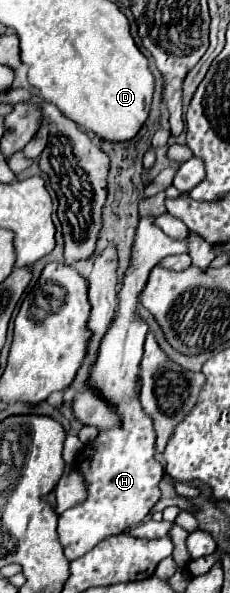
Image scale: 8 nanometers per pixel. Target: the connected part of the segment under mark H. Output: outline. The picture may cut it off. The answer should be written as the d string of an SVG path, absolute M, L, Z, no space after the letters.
M141 218L137 226L137 236L133 244L133 260L131 268L125 276L125 284L119 292L119 308L117 316L105 334L105 340L101 342L101 352L97 356L97 364L89 370L89 380L95 390L99 390L121 414L123 422L121 426L115 426L113 430L99 432L99 436L85 446L85 450L77 458L79 470L85 474L85 482L89 488L89 498L79 504L77 508L71 508L59 516L59 542L65 550L65 556L69 560L81 558L87 554L93 546L97 546L107 536L121 534L135 524L143 522L143 518L149 514L151 506L159 500L159 482L163 476L161 462L155 460L153 444L155 444L155 432L151 426L149 416L143 414L139 398L137 398L137 372L139 362L143 356L143 342L147 334L147 324L139 318L139 294L143 290L143 284L151 272L151 268L157 264L157 260L169 256L169 254L183 254L187 252L188 243L185 240L169 240L159 228L153 226L153 218Z

